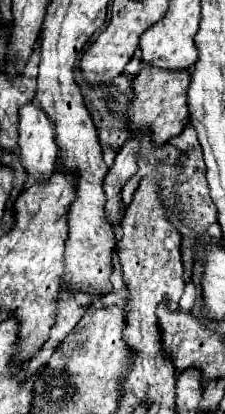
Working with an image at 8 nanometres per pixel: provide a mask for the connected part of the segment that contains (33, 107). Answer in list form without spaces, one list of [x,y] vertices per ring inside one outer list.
[[[26,102],[20,108],[20,158],[32,180],[40,180],[52,174],[58,146],[56,128],[38,102]]]

